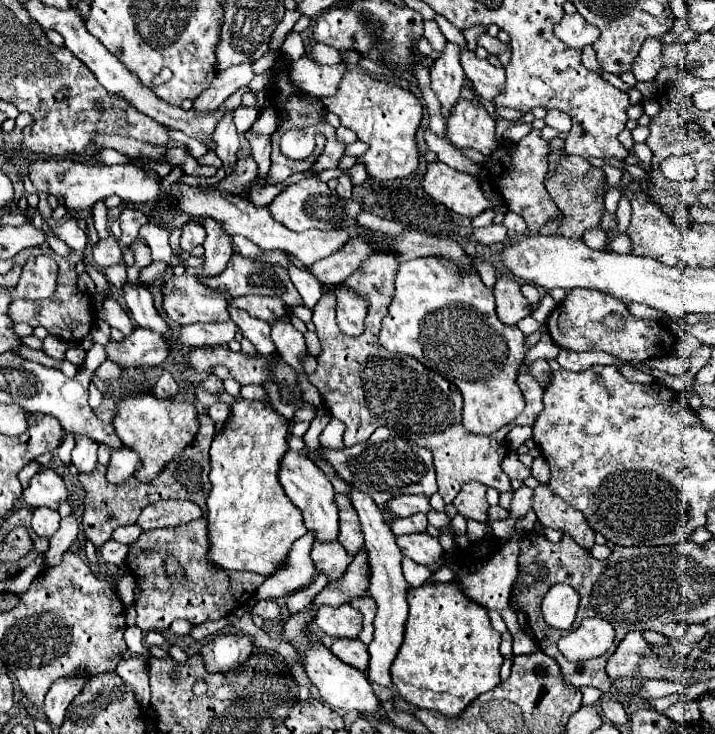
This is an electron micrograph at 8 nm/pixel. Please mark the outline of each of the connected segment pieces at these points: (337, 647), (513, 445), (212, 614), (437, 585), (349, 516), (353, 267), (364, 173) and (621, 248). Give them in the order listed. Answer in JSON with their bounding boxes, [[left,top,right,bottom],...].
[[330,638,368,670],[506,426,531,451],[126,518,266,632],[390,582,500,716],[336,494,364,554],[310,238,376,284],[348,162,370,186],[610,234,630,254]]

